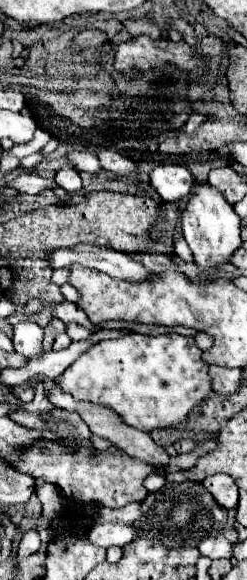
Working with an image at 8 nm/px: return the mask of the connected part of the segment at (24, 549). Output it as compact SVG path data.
M29 530L27 534L23 534L21 542L19 542L19 550L17 550L17 560L23 560L31 554L35 554L41 546L41 540L39 540L39 534L37 530Z

